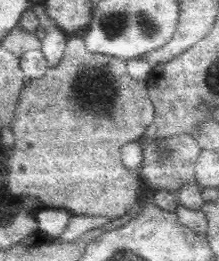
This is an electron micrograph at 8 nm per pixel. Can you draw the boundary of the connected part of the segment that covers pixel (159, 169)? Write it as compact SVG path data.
M184 133L163 139L148 139L146 134L139 138L143 161L138 170L141 180L157 189L177 192L183 184L195 182L195 166L203 149L196 140L196 136Z

